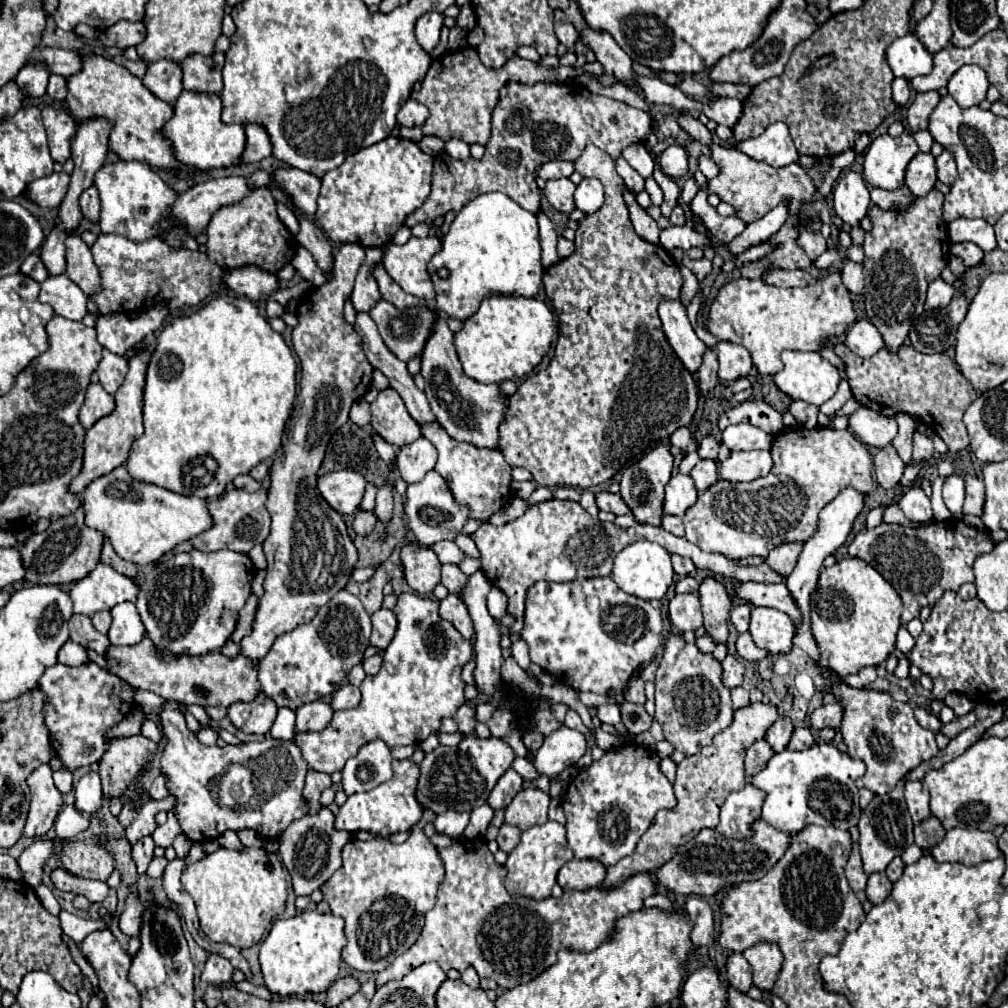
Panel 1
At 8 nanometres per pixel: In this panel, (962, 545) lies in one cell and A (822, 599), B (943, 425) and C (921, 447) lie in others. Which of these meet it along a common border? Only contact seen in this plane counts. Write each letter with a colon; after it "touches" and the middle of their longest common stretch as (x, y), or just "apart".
A: touches (886, 580)
B: apart
C: apart

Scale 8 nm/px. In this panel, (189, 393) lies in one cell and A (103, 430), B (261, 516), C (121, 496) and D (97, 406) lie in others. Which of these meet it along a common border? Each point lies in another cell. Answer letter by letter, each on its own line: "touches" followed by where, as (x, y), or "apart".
A: touches (141, 410)
B: touches (220, 495)
C: touches (162, 486)
D: apart

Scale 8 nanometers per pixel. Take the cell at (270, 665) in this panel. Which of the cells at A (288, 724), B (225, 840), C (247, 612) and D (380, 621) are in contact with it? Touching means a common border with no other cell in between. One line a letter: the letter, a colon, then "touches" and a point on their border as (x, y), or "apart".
A: touches (287, 708)
B: apart
C: apart
D: touches (371, 630)

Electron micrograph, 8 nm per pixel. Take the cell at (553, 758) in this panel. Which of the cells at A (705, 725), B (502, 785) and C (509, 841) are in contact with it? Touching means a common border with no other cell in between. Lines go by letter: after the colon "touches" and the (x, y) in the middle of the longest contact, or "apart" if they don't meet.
A: apart
B: apart
C: apart

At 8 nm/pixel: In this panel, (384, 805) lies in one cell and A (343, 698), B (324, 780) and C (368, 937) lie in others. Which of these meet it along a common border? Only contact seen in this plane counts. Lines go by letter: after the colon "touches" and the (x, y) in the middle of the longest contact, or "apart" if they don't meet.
A: apart
B: apart
C: touches (419, 820)

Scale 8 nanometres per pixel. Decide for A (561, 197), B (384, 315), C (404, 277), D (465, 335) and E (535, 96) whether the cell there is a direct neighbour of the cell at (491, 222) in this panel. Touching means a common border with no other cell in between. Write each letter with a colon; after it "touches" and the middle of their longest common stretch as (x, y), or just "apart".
A: apart
B: touches (437, 310)
C: touches (430, 273)
D: touches (499, 294)
E: touches (500, 192)

